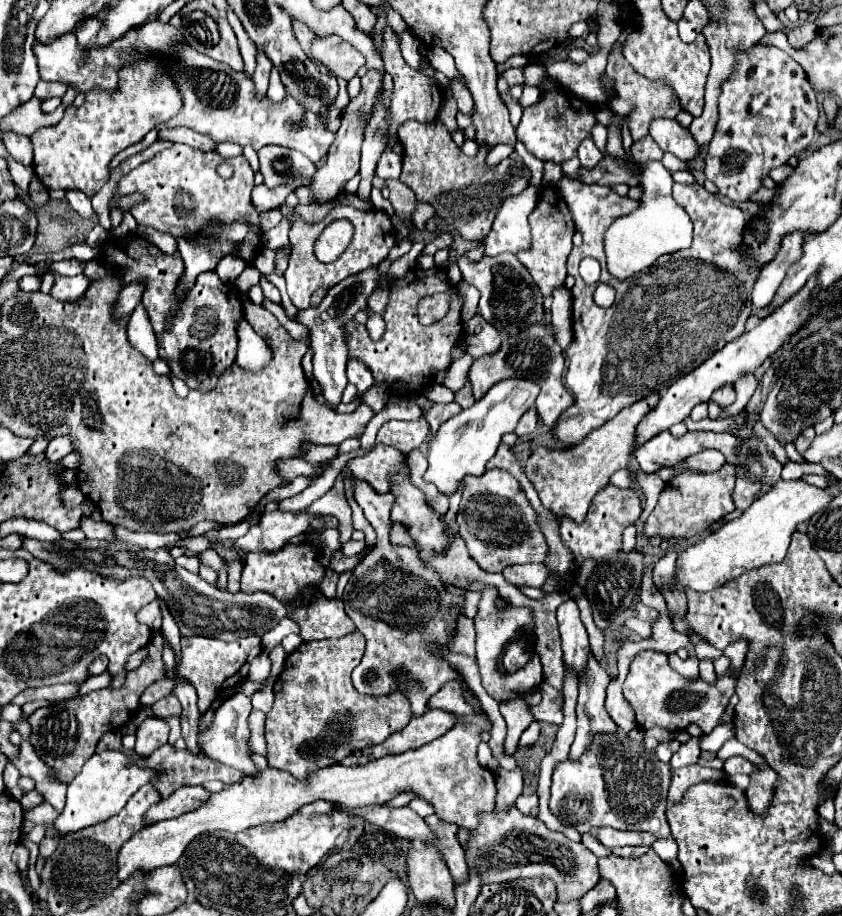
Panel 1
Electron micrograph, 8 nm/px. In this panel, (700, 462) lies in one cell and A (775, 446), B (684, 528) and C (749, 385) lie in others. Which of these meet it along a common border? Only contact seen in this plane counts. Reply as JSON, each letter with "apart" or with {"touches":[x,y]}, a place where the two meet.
{"A":"apart","B":{"touches":[706,471]},"C":"apart"}

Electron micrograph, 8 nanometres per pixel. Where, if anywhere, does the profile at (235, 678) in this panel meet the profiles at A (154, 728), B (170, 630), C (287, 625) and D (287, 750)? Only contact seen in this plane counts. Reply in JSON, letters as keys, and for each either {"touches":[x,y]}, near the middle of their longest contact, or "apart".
{"A":"apart","B":{"touches":[180,650]},"C":{"touches":[227,640]},"D":"apart"}

